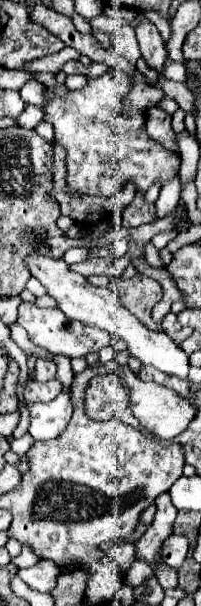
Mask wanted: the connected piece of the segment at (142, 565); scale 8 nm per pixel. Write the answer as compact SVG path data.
M132 562L130 564L130 568L124 572L124 584L128 584L128 586L138 586L138 584L142 584L148 576L152 574L152 568L150 568L150 564L148 562Z

